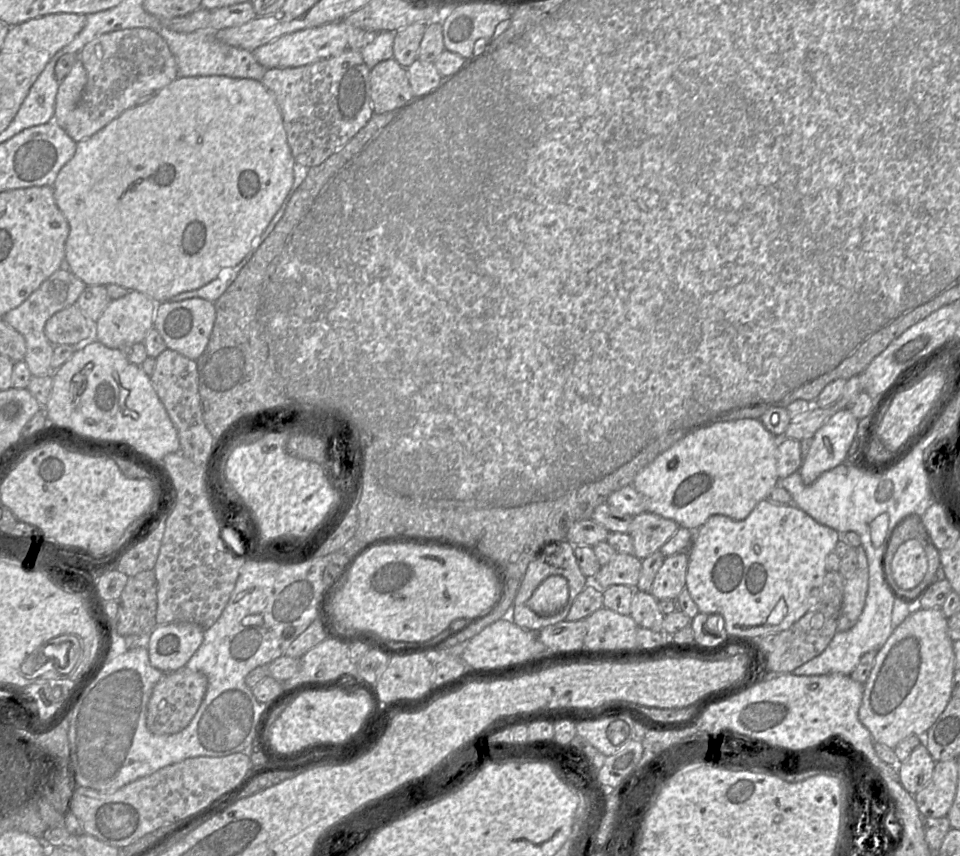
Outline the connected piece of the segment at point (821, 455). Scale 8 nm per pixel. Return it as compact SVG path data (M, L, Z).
M843 409L816 431L799 469L805 485L812 484L822 473L846 461L858 423L859 420L848 409Z

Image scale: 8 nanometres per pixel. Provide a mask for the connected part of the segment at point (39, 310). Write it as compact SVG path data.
M59 269L45 280L22 304L3 316L2 320L25 339L26 355L24 362L33 377L52 374L51 359L55 346L50 343L45 335L46 322L55 313L74 305L86 287L87 285L71 271Z

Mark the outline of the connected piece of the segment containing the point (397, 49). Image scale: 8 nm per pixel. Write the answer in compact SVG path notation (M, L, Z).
M413 23L395 32L393 58L403 67L409 67L417 58L420 43L428 23Z

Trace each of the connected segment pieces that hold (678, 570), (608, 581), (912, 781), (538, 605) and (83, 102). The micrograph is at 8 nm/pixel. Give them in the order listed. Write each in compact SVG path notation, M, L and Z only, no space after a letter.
M688 551L665 557L655 575L650 593L657 600L676 599L686 588L687 569Z
M617 553L606 565L601 566L598 573L591 579L598 591L612 585L626 585L636 588L642 570L642 560L635 555Z
M921 743L898 767L898 780L904 789L913 796L931 780L936 762Z
M551 575L539 584L526 605L537 615L550 617L563 610L568 598L567 579L561 575Z
M149 28L103 33L86 43L78 55L87 72L87 83L64 128L75 142L89 138L123 111L137 105L139 97L160 90L178 77L176 60L168 44Z

